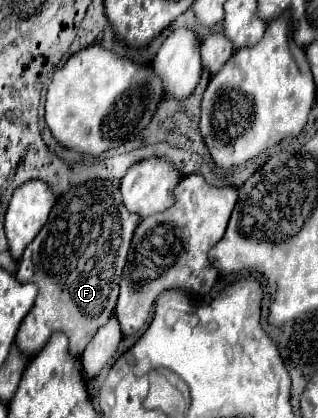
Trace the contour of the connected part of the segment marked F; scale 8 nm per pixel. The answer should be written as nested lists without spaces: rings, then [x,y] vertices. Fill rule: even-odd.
[[[100,179],[88,181],[80,187],[70,189],[62,197],[58,197],[44,229],[40,229],[34,241],[24,249],[20,267],[16,271],[16,279],[20,283],[38,285],[36,303],[28,311],[28,315],[24,317],[16,333],[16,345],[24,355],[28,357],[36,355],[46,345],[48,337],[54,331],[62,331],[68,337],[68,351],[74,357],[80,357],[84,347],[92,341],[94,333],[114,315],[114,307],[118,299],[118,283],[122,277],[122,269],[126,265],[126,255],[130,249],[134,229],[138,227],[138,223],[140,223],[140,215],[130,213],[124,207],[120,189],[110,181],[100,181]]]

